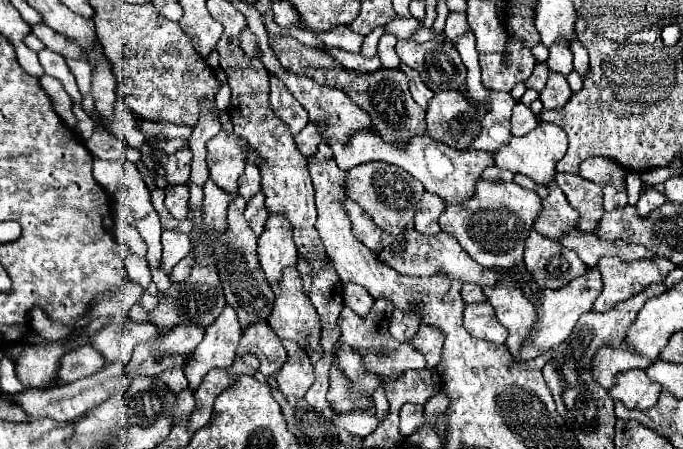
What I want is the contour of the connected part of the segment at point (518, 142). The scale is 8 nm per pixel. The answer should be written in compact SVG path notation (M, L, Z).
M541 122L533 132L521 136L521 138L511 138L509 144L503 144L499 152L495 152L495 166L503 170L511 170L513 174L523 174L531 178L535 184L549 184L555 180L555 164L565 156L567 152L567 134L563 128Z

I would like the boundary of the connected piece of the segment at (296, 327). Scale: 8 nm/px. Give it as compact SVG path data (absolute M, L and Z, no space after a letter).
M285 268L283 276L279 280L279 284L273 284L273 292L275 292L275 304L273 304L273 312L269 318L271 328L277 332L279 338L291 338L297 344L301 344L303 348L307 348L309 344L317 344L319 342L319 316L309 300L309 296L303 292L301 286L301 274L297 268Z

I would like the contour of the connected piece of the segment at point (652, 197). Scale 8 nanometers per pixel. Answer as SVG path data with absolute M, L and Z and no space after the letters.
M645 188L645 192L641 194L641 198L639 198L639 202L637 202L637 210L639 210L641 216L649 216L655 208L663 206L665 200L667 200L667 198L665 198L661 192L657 192L657 190L653 190L653 188Z

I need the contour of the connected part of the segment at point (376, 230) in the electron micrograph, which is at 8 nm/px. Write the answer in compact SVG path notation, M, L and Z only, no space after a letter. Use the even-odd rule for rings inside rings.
M345 200L345 210L349 212L351 222L353 222L353 234L355 234L365 246L369 246L373 252L379 252L383 230L381 230L381 228L359 208L359 204L355 204L353 200Z

